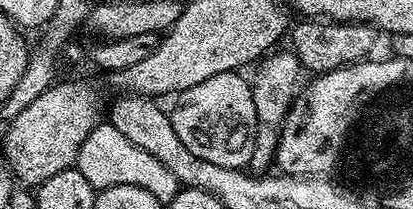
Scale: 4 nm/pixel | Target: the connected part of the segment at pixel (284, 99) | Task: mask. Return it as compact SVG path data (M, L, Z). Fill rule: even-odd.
M275 50L267 54L253 68L254 79L250 83L252 89L252 105L256 105L256 133L254 134L254 148L248 167L254 173L266 173L269 167L275 166L278 158L278 146L282 136L282 126L288 117L290 107L300 94L298 78L304 75L302 62L294 56L293 50Z

